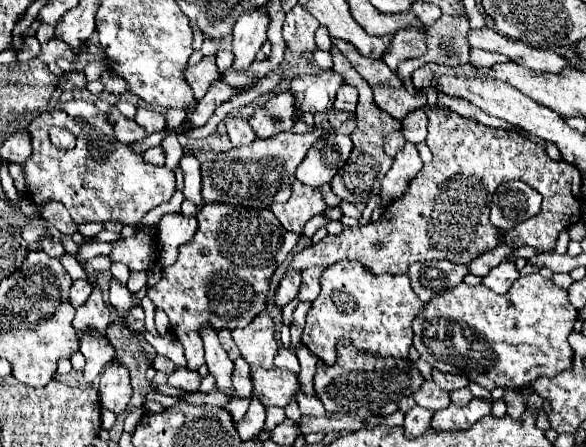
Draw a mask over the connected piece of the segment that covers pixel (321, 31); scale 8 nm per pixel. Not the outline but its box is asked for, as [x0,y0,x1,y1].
[315,26,332,51]

